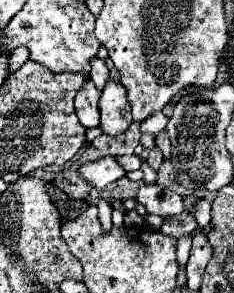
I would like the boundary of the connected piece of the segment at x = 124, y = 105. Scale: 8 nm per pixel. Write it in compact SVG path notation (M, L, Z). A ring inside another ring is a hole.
M109 81L99 99L101 113L101 129L109 137L117 137L127 131L131 125L131 109L125 97L125 87L117 81Z

